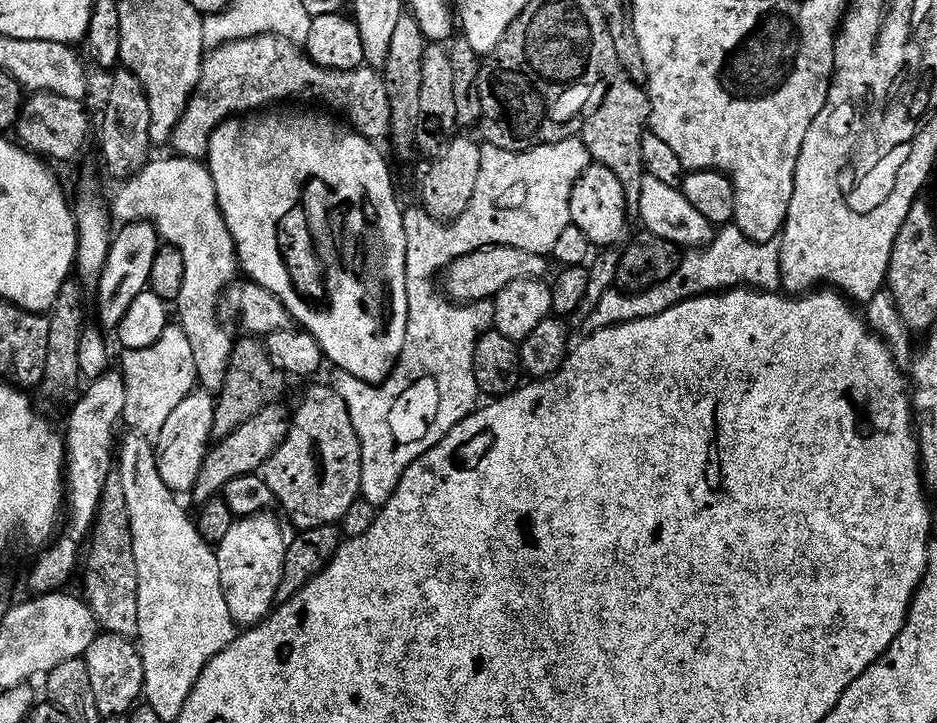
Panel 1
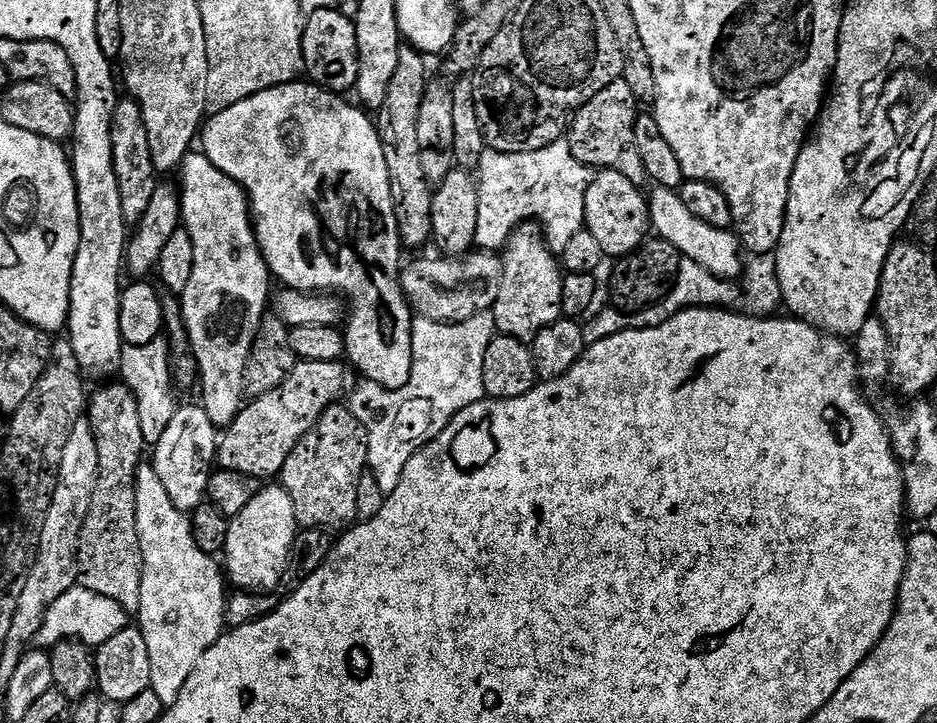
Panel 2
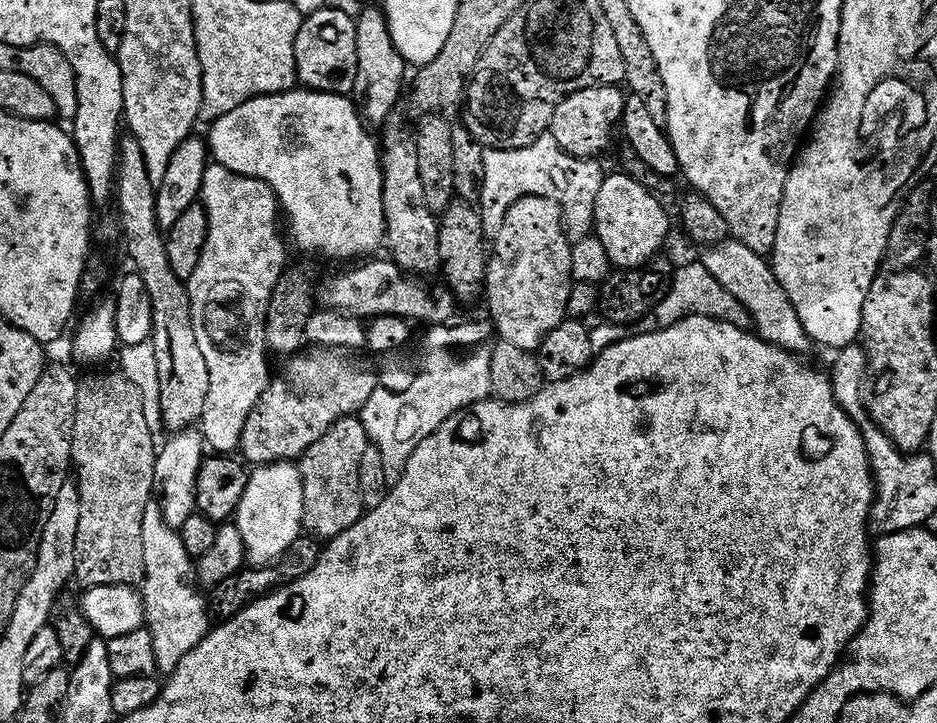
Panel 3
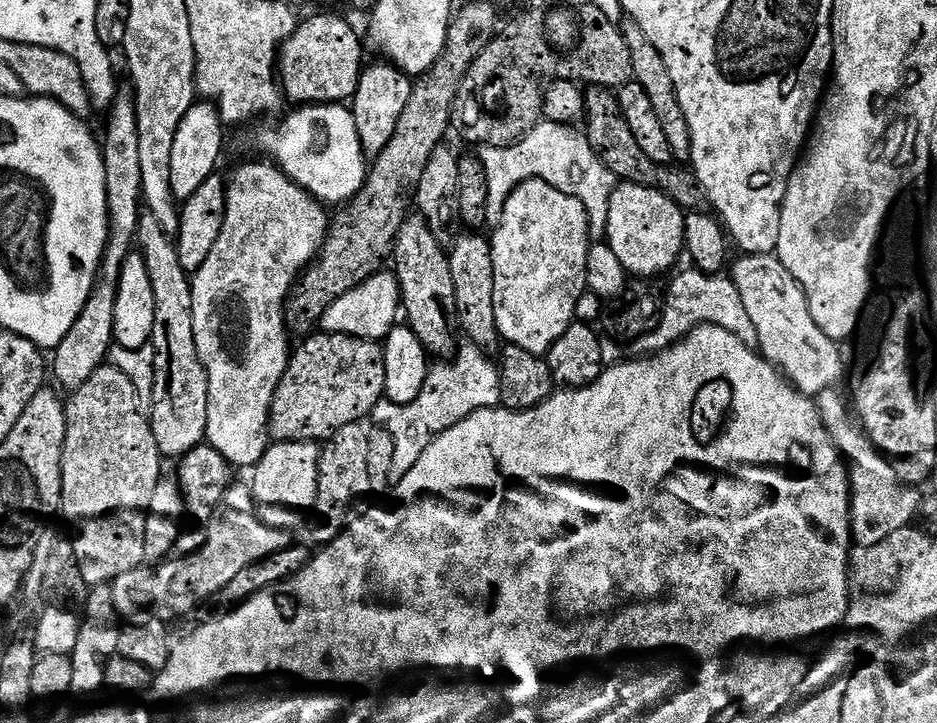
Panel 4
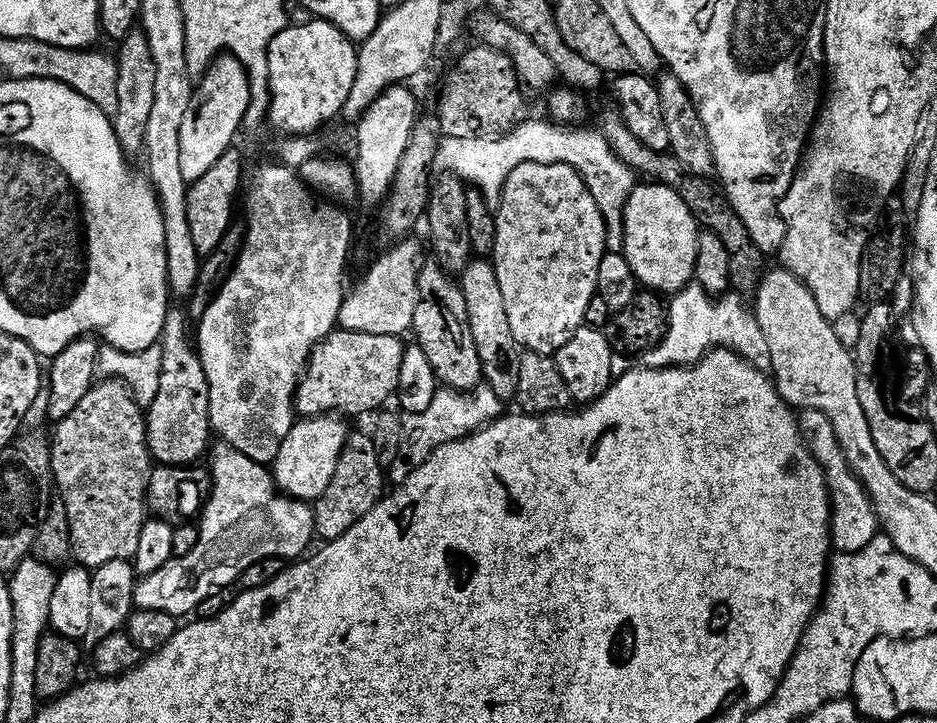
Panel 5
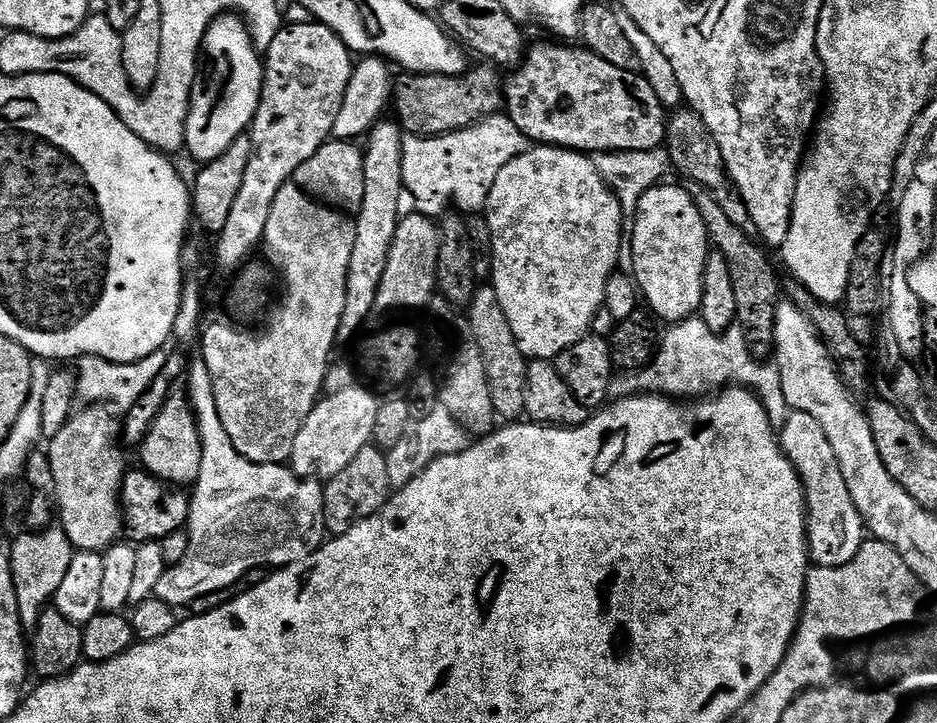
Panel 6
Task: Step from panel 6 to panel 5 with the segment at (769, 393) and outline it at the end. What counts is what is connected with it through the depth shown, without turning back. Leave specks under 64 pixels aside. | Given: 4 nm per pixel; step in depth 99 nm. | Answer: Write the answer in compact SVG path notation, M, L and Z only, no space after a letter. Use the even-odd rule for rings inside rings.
M695 282L687 284L671 297L668 304L668 329L666 338L658 346L638 357L642 368L675 368L691 366L707 356L709 352L720 349L736 352L747 364L752 364L759 372L771 369L770 346L766 334L758 326L758 318L751 307L744 305L745 297L740 294L711 296Z

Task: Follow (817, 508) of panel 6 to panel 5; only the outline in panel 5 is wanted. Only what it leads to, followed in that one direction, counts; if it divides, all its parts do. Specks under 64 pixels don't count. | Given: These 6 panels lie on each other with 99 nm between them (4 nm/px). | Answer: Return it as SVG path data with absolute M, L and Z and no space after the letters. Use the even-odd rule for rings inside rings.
M803 409L798 416L800 437L812 451L812 457L820 463L820 469L828 483L828 496L832 499L832 547L837 553L857 552L866 550L870 542L881 531L880 519L876 517L876 508L864 483L856 477L850 462L846 460L846 454L842 452L842 446L838 444L838 434L834 434L834 425L830 418L822 414L822 410Z

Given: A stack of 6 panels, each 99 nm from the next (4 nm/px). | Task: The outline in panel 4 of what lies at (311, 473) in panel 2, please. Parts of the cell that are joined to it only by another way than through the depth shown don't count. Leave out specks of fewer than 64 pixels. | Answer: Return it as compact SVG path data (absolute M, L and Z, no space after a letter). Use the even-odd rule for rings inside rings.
M363 423L342 426L342 430L338 430L338 434L323 445L318 498L314 509L315 515L320 515L316 520L317 545L323 546L337 540L346 528L352 527L369 503L368 495L372 492L372 444L364 427Z

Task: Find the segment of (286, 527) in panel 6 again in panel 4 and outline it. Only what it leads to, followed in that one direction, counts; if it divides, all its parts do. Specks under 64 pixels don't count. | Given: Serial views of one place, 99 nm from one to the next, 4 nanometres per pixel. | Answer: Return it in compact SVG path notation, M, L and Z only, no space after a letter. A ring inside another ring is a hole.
M233 483L232 489L226 494L224 504L215 520L207 525L208 538L206 544L194 554L169 558L155 566L141 566L130 570L130 574L122 574L113 580L110 587L116 614L121 621L129 625L148 623L151 620L171 621L171 616L184 616L195 610L199 604L207 602L211 596L219 597L223 593L226 582L232 581L241 570L246 570L254 562L288 547L289 533L283 528L271 528L260 516L256 499L252 496L251 487L247 483Z

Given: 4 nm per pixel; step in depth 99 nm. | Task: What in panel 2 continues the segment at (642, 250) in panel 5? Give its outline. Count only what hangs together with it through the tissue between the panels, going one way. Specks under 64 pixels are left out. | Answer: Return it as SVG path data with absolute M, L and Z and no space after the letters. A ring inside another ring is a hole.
M600 170L592 177L586 190L586 206L583 210L584 227L602 246L605 257L619 258L635 252L650 232L648 202L641 185L630 182L617 172Z

